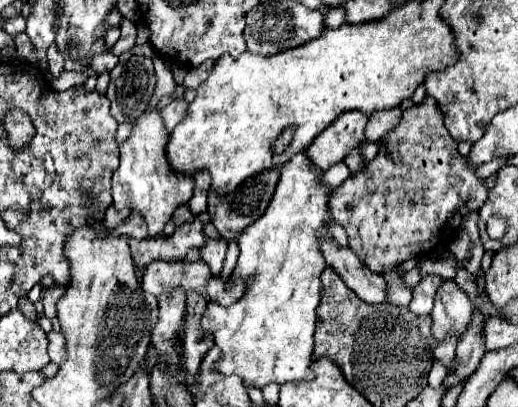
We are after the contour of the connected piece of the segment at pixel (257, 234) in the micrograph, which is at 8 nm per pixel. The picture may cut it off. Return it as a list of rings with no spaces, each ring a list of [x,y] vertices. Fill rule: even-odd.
[[[299,152],[291,160],[287,160],[287,164],[279,168],[279,172],[281,176],[267,210],[259,220],[249,224],[237,240],[241,254],[231,278],[245,282],[245,294],[231,306],[219,306],[217,302],[209,302],[201,318],[203,330],[215,336],[215,344],[223,352],[221,360],[217,362],[219,372],[227,376],[237,374],[243,378],[245,386],[253,384],[259,388],[269,382],[283,384],[313,378],[313,370],[309,366],[313,354],[313,332],[317,322],[315,308],[321,300],[319,276],[327,268],[327,262],[323,260],[323,252],[319,248],[319,238],[331,236],[327,218],[331,216],[329,200],[333,188],[321,180],[325,172],[321,168],[315,168],[315,164],[311,164],[311,158],[305,156],[305,152]]]

